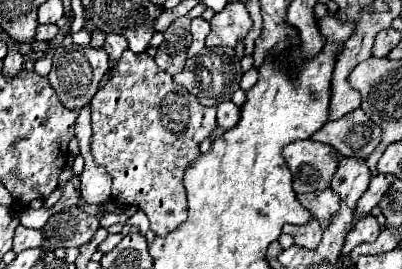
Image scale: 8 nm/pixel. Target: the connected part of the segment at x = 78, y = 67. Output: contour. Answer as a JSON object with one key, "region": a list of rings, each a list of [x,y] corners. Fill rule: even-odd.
{"region":[[[70,44],[70,46],[60,46],[54,52],[54,64],[48,74],[48,80],[50,80],[50,86],[56,90],[58,98],[62,100],[62,104],[66,104],[66,108],[80,110],[98,92],[98,82],[102,80],[106,70],[108,70],[108,54],[104,52],[104,48],[96,50],[90,46]]]}

